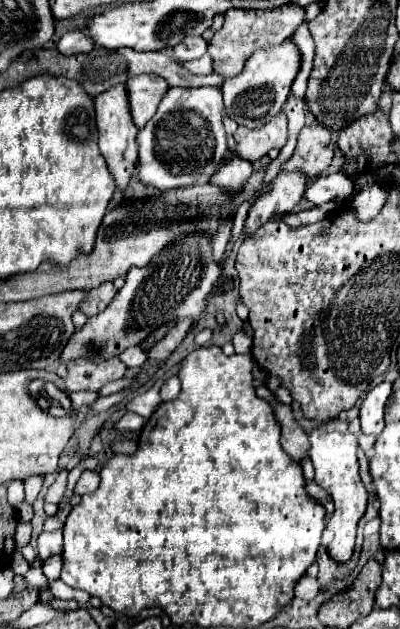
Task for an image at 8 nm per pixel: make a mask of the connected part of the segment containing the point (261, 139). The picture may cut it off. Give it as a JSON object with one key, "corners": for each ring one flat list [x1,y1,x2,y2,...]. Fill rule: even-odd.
{"corners":[[283,113,275,115,271,123,263,125,261,129,245,129,239,127,235,133,237,153,247,159,255,161,267,155,273,147,283,147,287,143,287,117]]}

